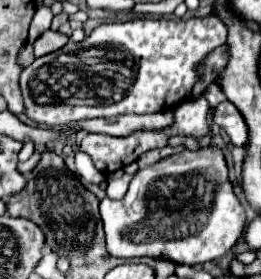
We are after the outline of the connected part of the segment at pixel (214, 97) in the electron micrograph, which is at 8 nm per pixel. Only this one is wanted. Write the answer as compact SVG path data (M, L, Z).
M210 84L208 90L204 92L204 98L208 100L208 104L220 104L226 100L226 94L224 94L220 84Z

